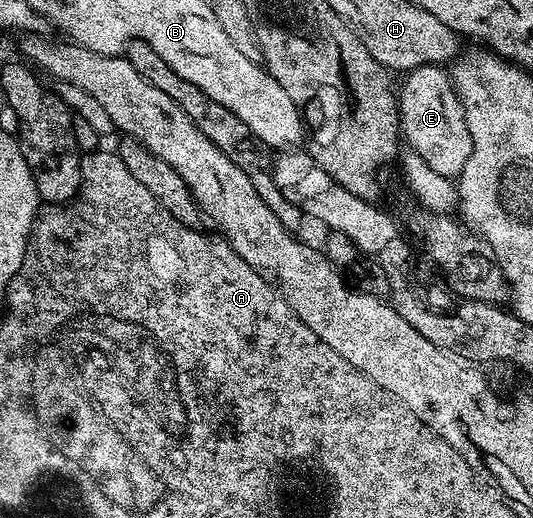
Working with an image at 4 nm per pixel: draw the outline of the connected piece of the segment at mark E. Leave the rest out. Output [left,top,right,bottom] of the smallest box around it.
[399,66,473,179]

